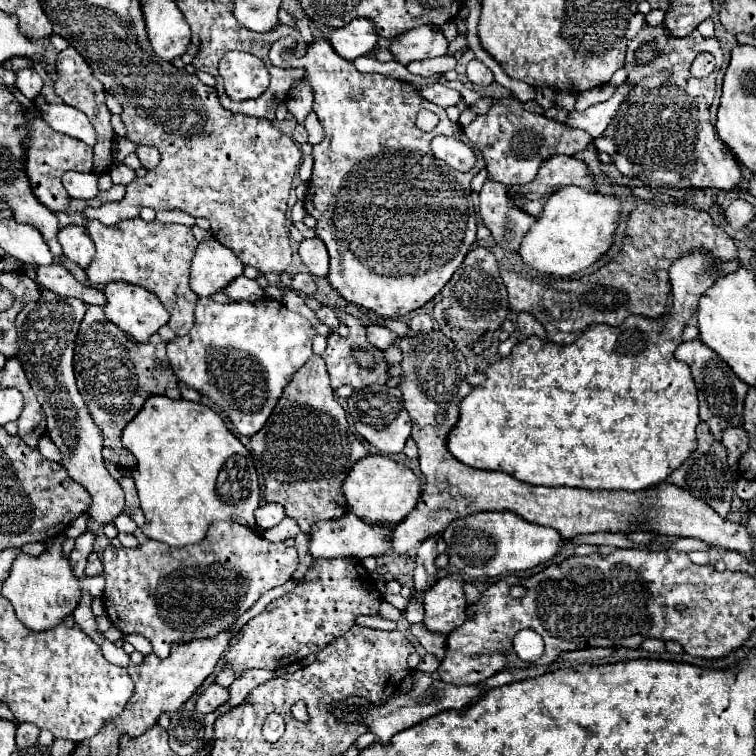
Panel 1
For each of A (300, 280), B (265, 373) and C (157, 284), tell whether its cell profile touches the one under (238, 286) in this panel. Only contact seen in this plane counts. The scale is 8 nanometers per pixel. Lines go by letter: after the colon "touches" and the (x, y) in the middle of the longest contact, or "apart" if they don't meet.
A: apart
B: touches (249, 300)
C: apart

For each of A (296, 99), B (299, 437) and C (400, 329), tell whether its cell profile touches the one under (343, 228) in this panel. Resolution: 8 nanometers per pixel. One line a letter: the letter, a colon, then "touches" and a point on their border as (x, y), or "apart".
A: touches (313, 91)
B: apart
C: touches (389, 317)

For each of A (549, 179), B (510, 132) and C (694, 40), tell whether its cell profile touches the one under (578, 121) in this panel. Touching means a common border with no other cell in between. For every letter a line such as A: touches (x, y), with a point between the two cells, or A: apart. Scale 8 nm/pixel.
A: apart
B: touches (578, 129)
C: touches (616, 112)

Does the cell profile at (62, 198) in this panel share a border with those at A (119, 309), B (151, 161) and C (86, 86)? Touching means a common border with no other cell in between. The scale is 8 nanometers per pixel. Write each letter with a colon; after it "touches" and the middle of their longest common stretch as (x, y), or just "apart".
A: apart
B: apart
C: touches (92, 159)

